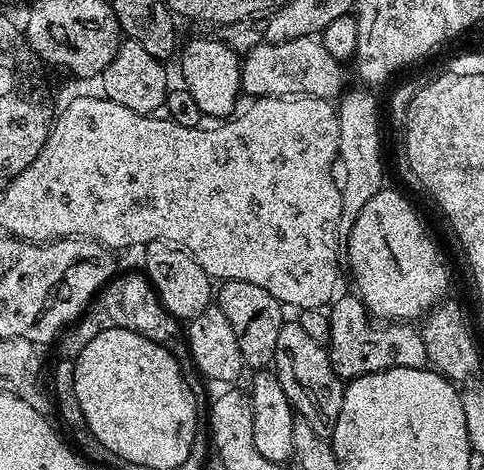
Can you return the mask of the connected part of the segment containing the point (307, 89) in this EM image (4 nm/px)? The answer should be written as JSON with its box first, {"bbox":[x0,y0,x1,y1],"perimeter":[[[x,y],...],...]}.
{"bbox":[239,37,345,100],"perimeter":[[[314,37],[294,38],[288,42],[277,43],[264,41],[246,51],[239,71],[239,84],[242,93],[252,94],[250,97],[255,100],[262,97],[295,96],[300,92],[309,98],[331,100],[344,89],[342,88],[343,68],[345,68],[344,63],[335,59],[325,49],[322,41]]]}

